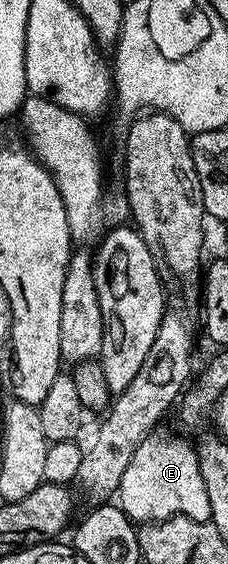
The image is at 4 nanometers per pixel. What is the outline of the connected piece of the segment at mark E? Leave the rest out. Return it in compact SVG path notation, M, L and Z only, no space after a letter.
M154 430L145 436L131 462L127 462L127 470L123 470L123 478L115 493L119 507L134 522L170 520L173 516L209 520L211 502L207 499L207 486L203 486L196 447L161 431Z

